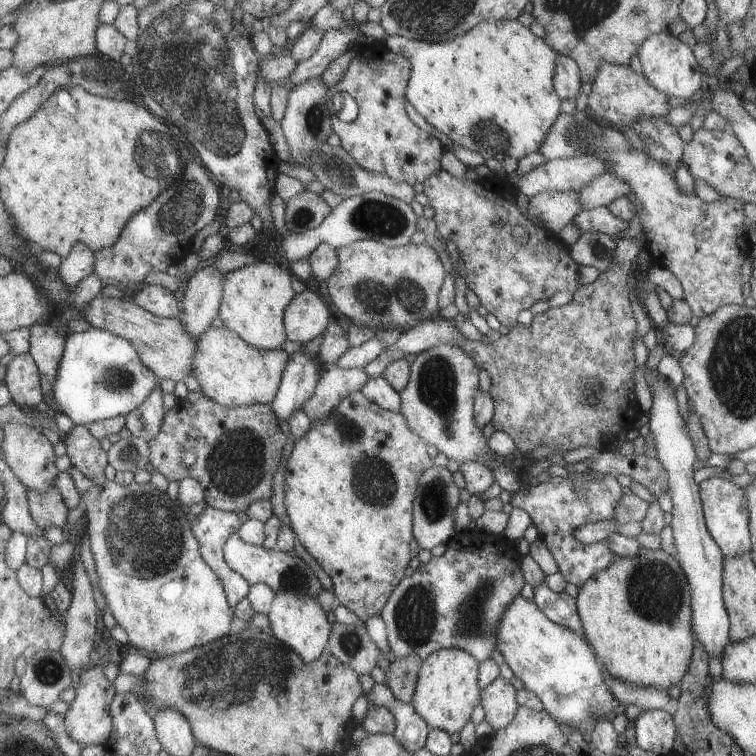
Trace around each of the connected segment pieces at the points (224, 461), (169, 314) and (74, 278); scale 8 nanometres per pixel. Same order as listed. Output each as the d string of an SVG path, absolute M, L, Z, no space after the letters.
M188 392L184 399L177 399L176 406L166 412L158 436L149 441L152 466L170 482L179 482L186 477L199 481L204 487L205 501L215 509L239 514L250 508L252 502L270 500L272 474L282 462L286 442L272 403L226 407L204 394Z
M148 285L140 289L133 301L144 310L156 316L169 319L178 316L178 302L176 296L167 287L160 285Z
M76 242L68 256L62 258L59 272L68 287L73 289L83 278L94 272L93 250L82 242Z

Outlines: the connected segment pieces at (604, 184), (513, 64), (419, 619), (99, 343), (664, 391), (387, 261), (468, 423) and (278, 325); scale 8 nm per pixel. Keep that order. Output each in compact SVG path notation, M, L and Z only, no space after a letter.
M605 172L598 178L590 180L590 184L586 184L582 190L578 190L578 194L583 208L593 209L606 207L618 198L627 197L630 190L631 186L628 186L627 182L616 178L614 174Z
M518 19L514 20L496 20L494 22L482 22L479 25L472 26L466 34L460 34L459 37L452 38L448 42L422 42L412 41L404 37L389 36L383 40L388 50L406 56L411 62L411 80L407 84L407 100L414 106L426 121L433 128L444 132L451 142L460 144L464 148L469 148L472 152L481 154L485 160L495 158L502 162L504 158L514 158L520 160L532 152L540 149L540 146L547 140L548 133L551 132L552 126L555 125L557 118L560 115L560 96L555 89L555 70L558 68L559 55L554 52L554 48L550 44L544 42L544 37L538 38L530 28L522 26Z
M461 528L452 536L446 542L445 546L446 551L442 556L433 556L428 563L421 563L411 576L400 581L400 584L396 586L394 592L391 594L390 600L383 606L381 617L386 624L389 646L395 654L395 658L404 658L404 656L414 654L419 656L423 661L435 651L458 648L460 650L466 650L468 654L474 655L476 660L481 663L487 661L491 657L492 651L497 648L496 642L498 641L499 626L503 618L503 613L506 612L507 606L519 595L519 592L524 586L524 580L522 580L522 576L524 576L522 574L522 560L524 556L518 554L516 542L512 539L504 540L503 535L490 536L490 534L484 532L478 532L478 536L474 536L474 532L469 532L468 530L464 530L464 528Z
M90 327L67 337L52 396L62 414L68 416L74 425L89 426L94 421L127 415L138 408L159 381L155 371L147 367L129 340L107 330Z
M658 369L648 370L644 374L647 385L651 390L653 396L653 405L648 412L650 430L653 432L653 440L656 449L653 451L655 456L658 456L660 464L664 466L664 470L668 472L668 494L674 502L671 512L672 514L672 532L674 533L674 544L678 549L675 558L683 564L684 571L687 574L688 582L691 584L691 608L692 613L692 627L695 632L695 640L704 646L704 650L708 652L708 657L722 656L723 650L726 648L730 641L730 628L731 621L728 614L726 603L723 599L723 551L720 550L719 544L715 541L714 536L711 534L706 520L706 514L703 510L702 495L699 493L699 485L694 480L694 462L698 457L698 452L695 450L694 439L691 437L690 432L684 424L684 418L680 414L678 402L676 401L676 391L672 382L668 382L668 378L664 378Z
M362 239L342 246L339 251L339 268L327 282L332 302L346 318L355 324L374 330L386 324L411 328L438 312L438 292L446 278L439 251L428 242L386 246L376 239Z
M440 344L428 348L417 354L414 362L410 364L410 376L406 386L399 391L400 410L407 418L408 426L416 434L425 438L429 445L436 446L439 452L445 454L450 460L464 462L478 462L488 466L495 459L495 452L488 448L488 440L475 423L475 398L479 396L478 387L480 368L477 360L461 347Z
M262 260L226 273L222 280L222 300L219 306L222 322L250 346L260 350L282 349L282 344L287 340L283 317L286 316L292 298L295 298L290 284L290 276L282 272L280 266L272 266Z

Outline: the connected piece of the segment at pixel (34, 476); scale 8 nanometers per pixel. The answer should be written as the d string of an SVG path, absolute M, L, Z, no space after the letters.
M6 422L2 424L4 429L4 442L1 446L4 452L6 464L14 472L14 476L23 482L27 490L34 490L38 494L48 492L54 485L55 478L59 476L59 470L56 467L56 454L54 453L54 444L51 439L43 434L42 431L28 424L18 422Z

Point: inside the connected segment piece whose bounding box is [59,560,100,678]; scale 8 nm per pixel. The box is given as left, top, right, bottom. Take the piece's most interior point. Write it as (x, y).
(81, 618)

